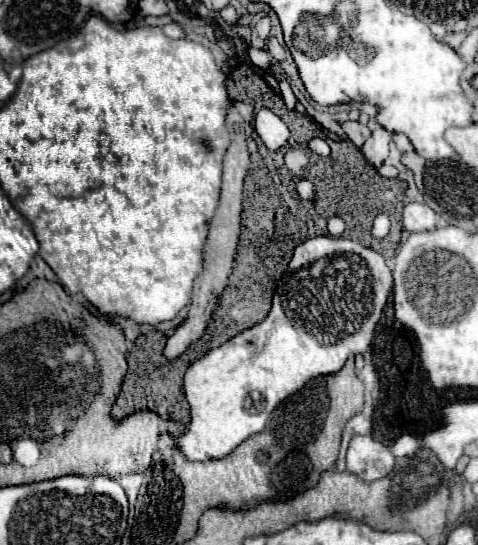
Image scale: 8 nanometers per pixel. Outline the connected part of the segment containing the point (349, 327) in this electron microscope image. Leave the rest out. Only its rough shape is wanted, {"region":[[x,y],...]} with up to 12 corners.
{"region":[[298,245],[268,317],[188,367],[190,461],[368,349],[392,271]]}

